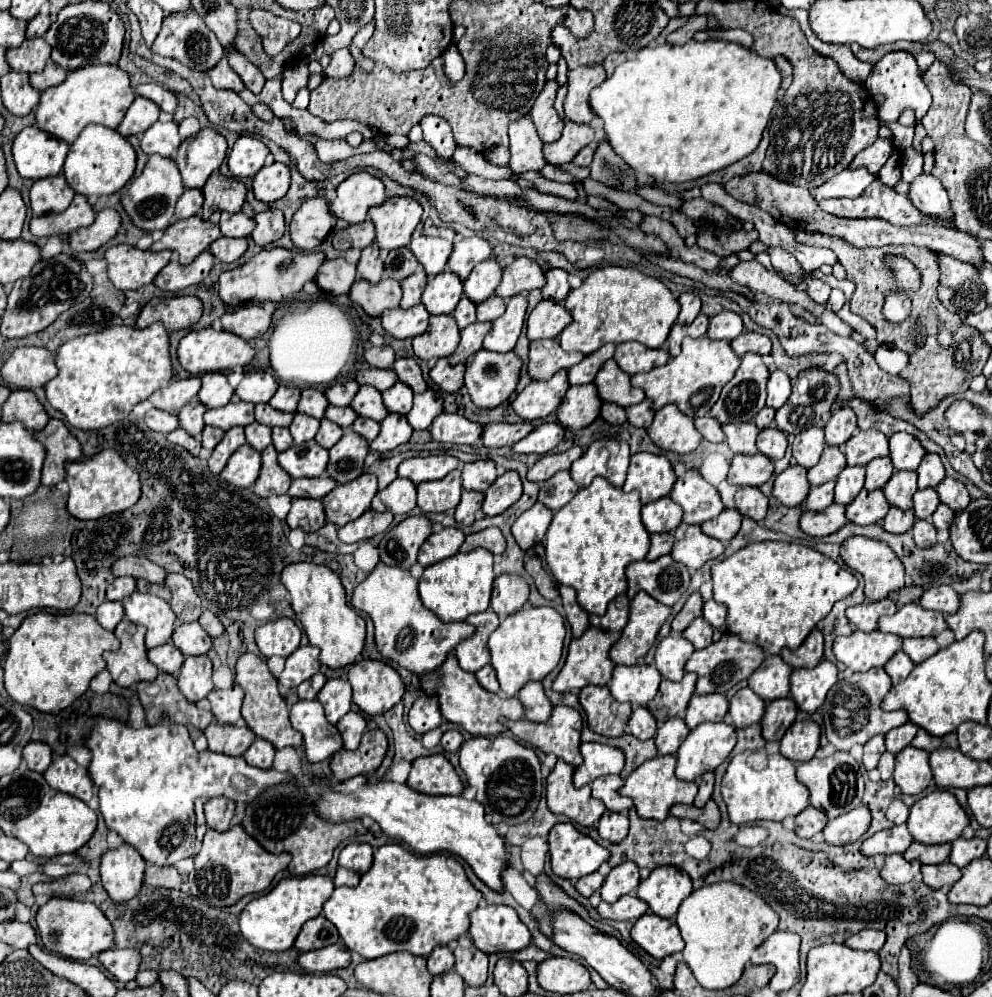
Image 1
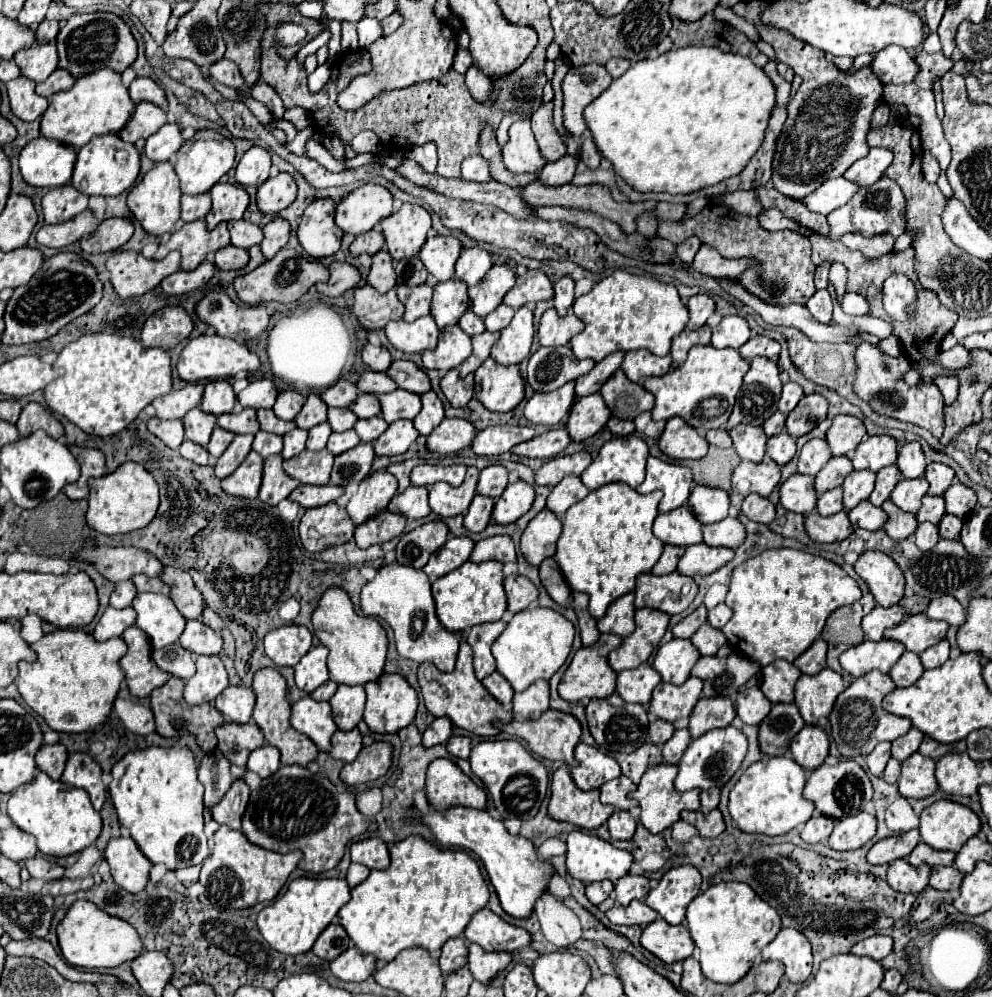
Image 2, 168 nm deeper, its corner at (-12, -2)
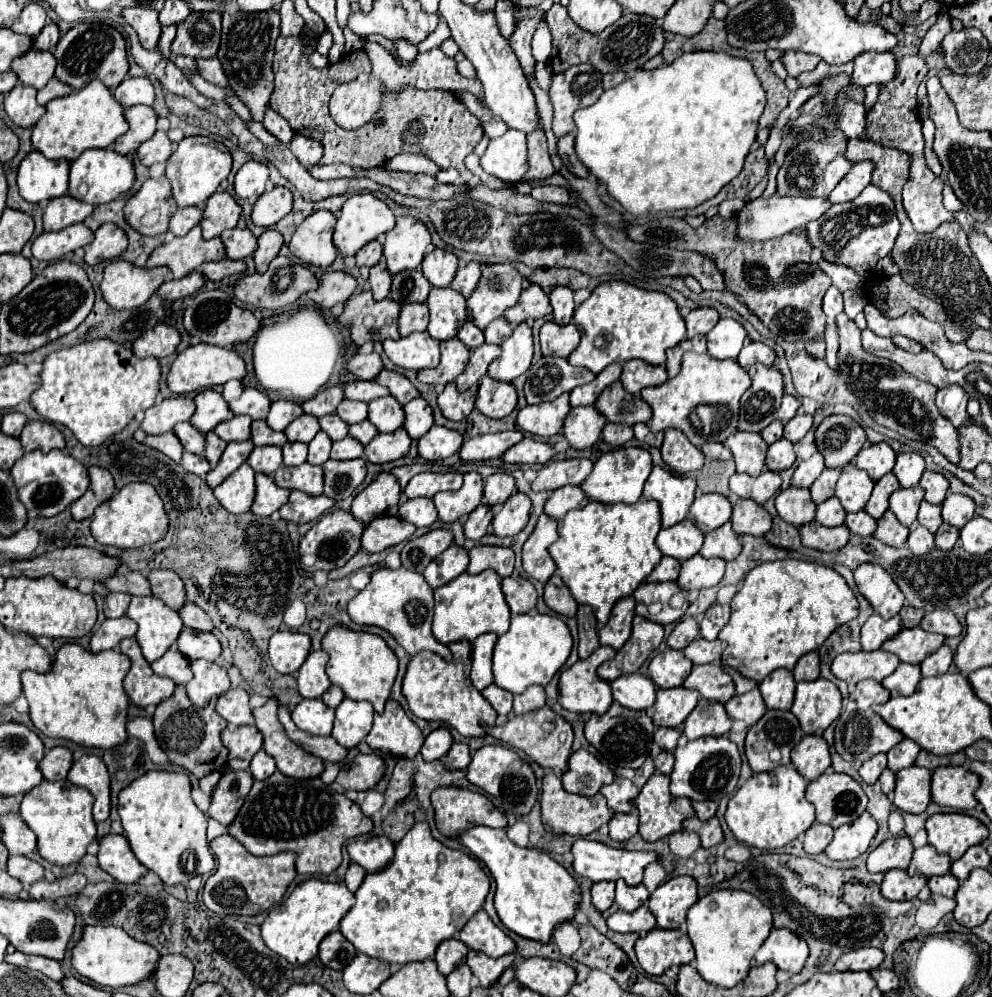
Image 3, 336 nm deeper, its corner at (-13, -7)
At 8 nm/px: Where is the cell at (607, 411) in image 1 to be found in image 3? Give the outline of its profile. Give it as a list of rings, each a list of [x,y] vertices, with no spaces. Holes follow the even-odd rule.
[[[606,423],[602,437],[606,443],[610,443],[612,447],[622,447],[624,443],[628,443],[634,437],[634,431],[630,425],[618,425],[618,423]]]

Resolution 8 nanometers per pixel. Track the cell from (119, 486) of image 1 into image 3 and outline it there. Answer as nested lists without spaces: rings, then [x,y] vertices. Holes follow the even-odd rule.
[[[132,481],[114,493],[108,501],[96,507],[92,515],[92,537],[102,545],[114,545],[122,549],[144,547],[160,541],[168,529],[168,517],[162,507],[162,499],[150,483]]]

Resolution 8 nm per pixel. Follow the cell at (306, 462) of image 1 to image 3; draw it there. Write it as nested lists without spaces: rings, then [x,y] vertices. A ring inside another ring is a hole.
[[[302,463],[300,467],[282,465],[274,473],[274,481],[276,481],[276,485],[286,487],[286,489],[298,489],[298,491],[304,491],[308,495],[322,495],[324,469],[310,465],[310,463]]]

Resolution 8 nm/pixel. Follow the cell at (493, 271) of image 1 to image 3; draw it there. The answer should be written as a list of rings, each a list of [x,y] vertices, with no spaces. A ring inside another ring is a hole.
[[[506,263],[488,265],[482,271],[478,289],[468,297],[468,319],[486,329],[490,321],[502,317],[502,313],[512,307],[522,291],[522,275],[516,267]]]

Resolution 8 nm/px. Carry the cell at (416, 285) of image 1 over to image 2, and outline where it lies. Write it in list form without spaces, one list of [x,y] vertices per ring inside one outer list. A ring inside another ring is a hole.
[[[421,284],[421,286],[413,286],[413,288],[399,286],[397,294],[405,306],[405,316],[403,316],[405,322],[413,322],[413,320],[429,314],[431,294],[433,294],[433,288],[429,284]]]

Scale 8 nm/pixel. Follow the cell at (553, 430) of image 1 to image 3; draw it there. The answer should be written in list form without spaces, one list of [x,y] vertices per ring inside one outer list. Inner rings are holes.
[[[522,439],[518,445],[514,445],[512,449],[508,449],[504,453],[504,461],[506,463],[526,463],[526,465],[534,465],[534,463],[548,463],[550,459],[554,459],[556,451],[552,443],[544,443],[544,441],[536,441],[536,439]]]

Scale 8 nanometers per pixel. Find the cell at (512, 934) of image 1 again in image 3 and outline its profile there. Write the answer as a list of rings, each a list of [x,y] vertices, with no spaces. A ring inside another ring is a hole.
[[[480,909],[464,925],[458,939],[464,941],[468,949],[482,951],[490,957],[502,957],[506,953],[516,951],[516,943],[500,927],[494,925],[494,921],[488,917],[488,913],[484,909]]]

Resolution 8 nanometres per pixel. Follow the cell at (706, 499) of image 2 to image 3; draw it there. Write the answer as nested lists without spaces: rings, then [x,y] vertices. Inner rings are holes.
[[[718,493],[700,495],[700,497],[694,499],[694,503],[690,507],[690,519],[704,533],[724,525],[730,519],[730,515],[732,515],[730,501],[724,495],[718,495]]]

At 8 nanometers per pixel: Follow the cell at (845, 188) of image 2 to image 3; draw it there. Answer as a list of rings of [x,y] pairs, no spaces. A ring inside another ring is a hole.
[[[772,195],[768,199],[754,199],[744,205],[744,209],[738,213],[738,233],[740,237],[764,241],[780,237],[796,227],[804,227],[810,221],[822,217],[832,207],[830,199],[826,197],[780,197]]]

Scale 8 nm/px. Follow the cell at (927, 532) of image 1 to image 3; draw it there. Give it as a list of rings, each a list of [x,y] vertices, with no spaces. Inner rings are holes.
[[[918,525],[910,531],[910,537],[908,537],[906,545],[912,549],[912,553],[924,555],[924,553],[934,549],[934,535],[928,529],[924,529],[922,525]]]

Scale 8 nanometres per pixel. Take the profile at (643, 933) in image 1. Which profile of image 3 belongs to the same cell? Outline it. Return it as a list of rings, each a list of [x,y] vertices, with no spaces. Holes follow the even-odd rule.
[[[654,927],[634,945],[638,963],[650,975],[662,975],[672,965],[694,961],[694,947],[684,931],[666,931]]]

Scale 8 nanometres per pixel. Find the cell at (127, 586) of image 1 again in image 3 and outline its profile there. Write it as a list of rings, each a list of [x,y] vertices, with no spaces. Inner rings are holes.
[[[108,593],[106,595],[106,605],[104,605],[106,617],[122,617],[122,615],[126,615],[130,599],[132,597],[128,593]]]

